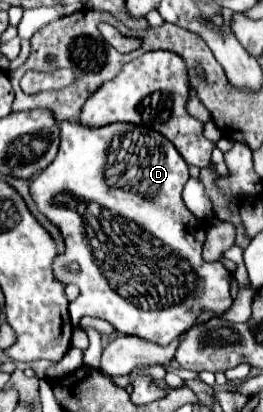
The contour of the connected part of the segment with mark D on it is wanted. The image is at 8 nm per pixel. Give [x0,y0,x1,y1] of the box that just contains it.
[30,122,232,345]

